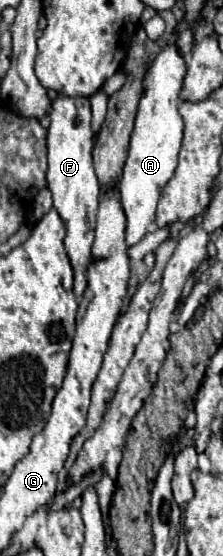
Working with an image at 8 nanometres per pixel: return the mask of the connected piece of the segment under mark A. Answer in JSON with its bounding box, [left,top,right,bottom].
[118,43,186,245]

